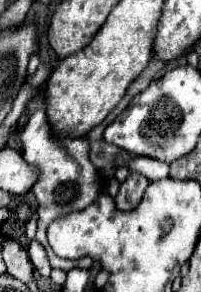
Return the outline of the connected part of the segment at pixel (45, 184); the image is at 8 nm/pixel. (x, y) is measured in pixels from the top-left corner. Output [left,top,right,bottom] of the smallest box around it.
[18,88,100,272]

